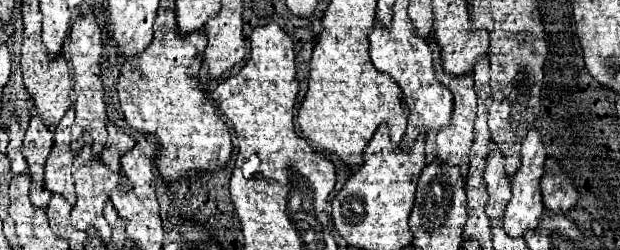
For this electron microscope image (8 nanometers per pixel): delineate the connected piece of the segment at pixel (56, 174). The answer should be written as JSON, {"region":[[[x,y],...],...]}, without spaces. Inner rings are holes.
{"region":[[[70,108],[56,126],[54,146],[46,160],[46,188],[50,192],[62,194],[70,204],[74,204],[74,178],[72,178],[72,160],[70,150],[70,126],[74,122],[74,110]]]}

